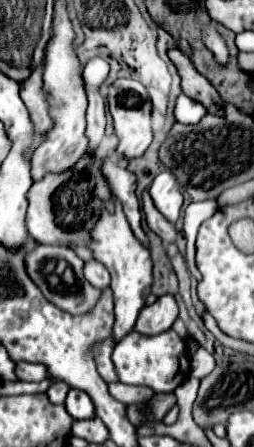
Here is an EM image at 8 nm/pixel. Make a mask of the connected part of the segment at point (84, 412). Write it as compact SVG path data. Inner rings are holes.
M70 389L68 397L66 397L66 411L72 415L72 419L80 421L80 419L94 419L96 411L94 411L94 403L92 399L78 389Z

